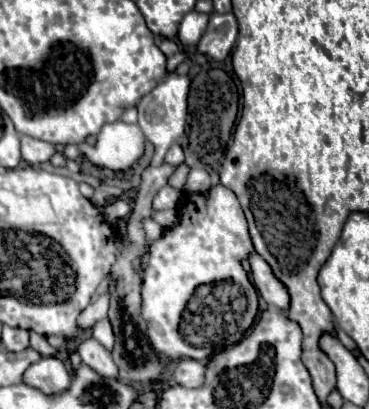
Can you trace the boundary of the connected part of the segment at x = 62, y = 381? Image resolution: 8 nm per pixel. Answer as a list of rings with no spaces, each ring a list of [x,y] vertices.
[[[42,357],[24,371],[22,383],[36,387],[44,393],[58,393],[68,389],[70,373],[58,357]]]

